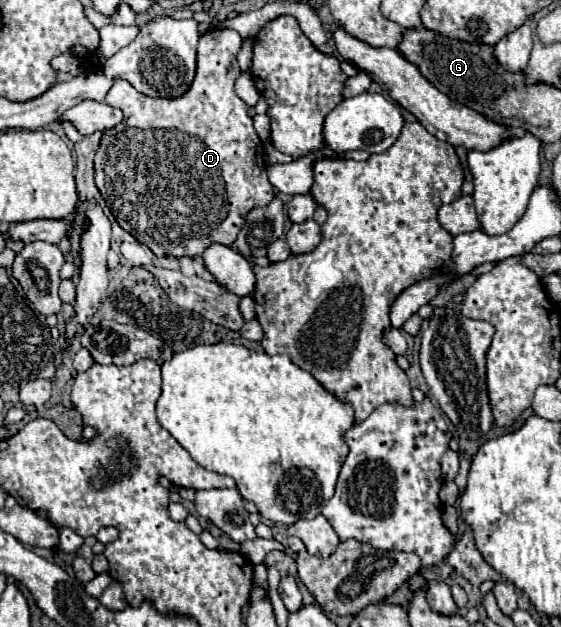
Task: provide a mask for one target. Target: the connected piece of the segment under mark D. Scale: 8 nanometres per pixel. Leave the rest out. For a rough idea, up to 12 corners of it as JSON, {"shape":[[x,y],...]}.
{"shape":[[200,36],[170,100],[116,80],[96,186],[156,256],[232,246],[274,198],[234,92],[242,36]]}

